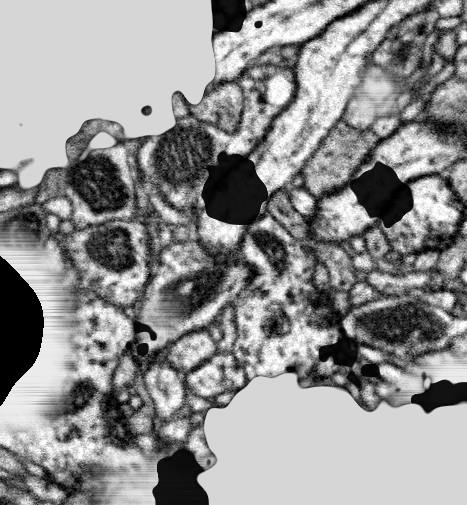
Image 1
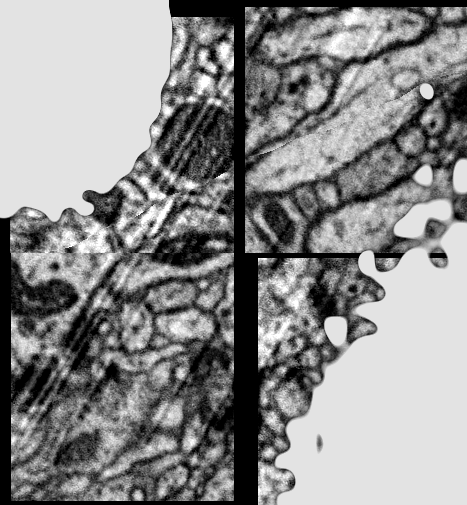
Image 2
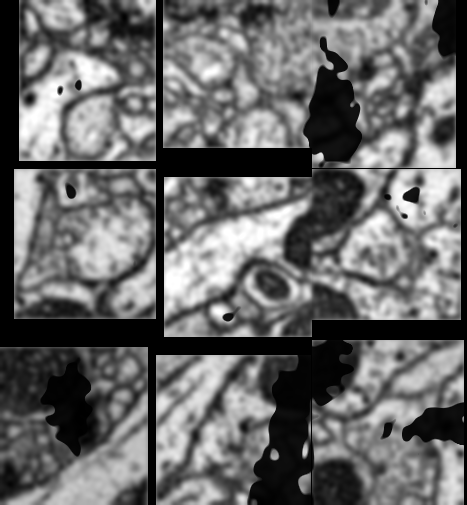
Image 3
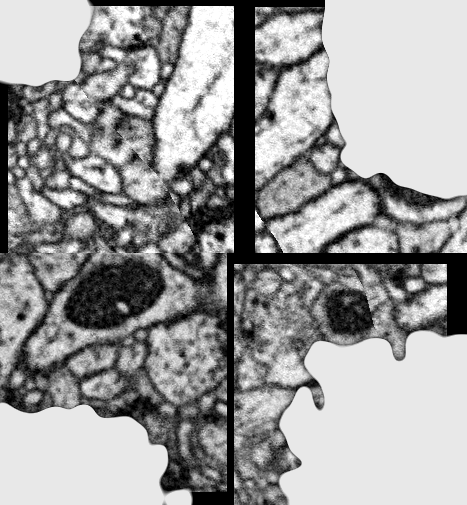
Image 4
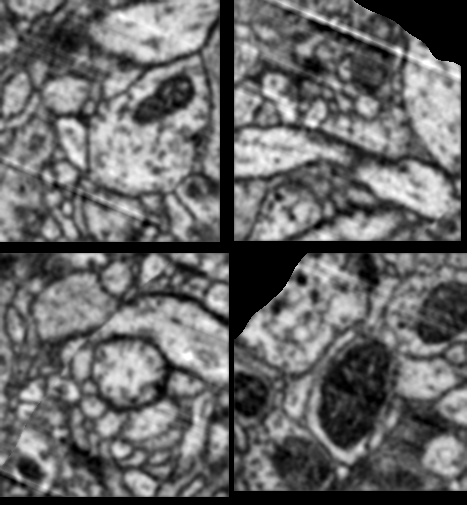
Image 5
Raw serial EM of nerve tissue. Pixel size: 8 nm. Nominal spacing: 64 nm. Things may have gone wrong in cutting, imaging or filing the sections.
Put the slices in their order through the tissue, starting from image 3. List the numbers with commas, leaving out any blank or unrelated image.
3, 4, 2, 1, 5

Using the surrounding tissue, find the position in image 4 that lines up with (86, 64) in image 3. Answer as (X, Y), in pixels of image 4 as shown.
(139, 232)

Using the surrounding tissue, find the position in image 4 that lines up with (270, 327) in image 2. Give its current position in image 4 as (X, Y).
(183, 369)

